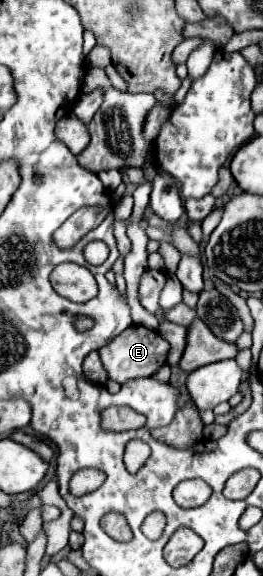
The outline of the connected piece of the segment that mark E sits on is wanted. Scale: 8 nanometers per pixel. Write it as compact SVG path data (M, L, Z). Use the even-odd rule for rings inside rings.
M131 325L121 335L117 335L113 341L109 341L105 347L101 347L99 355L101 355L101 363L103 363L109 379L123 385L131 379L155 375L157 369L161 365L165 365L167 351L169 351L169 343L165 343L165 339L159 337L159 333L153 333L141 325Z

